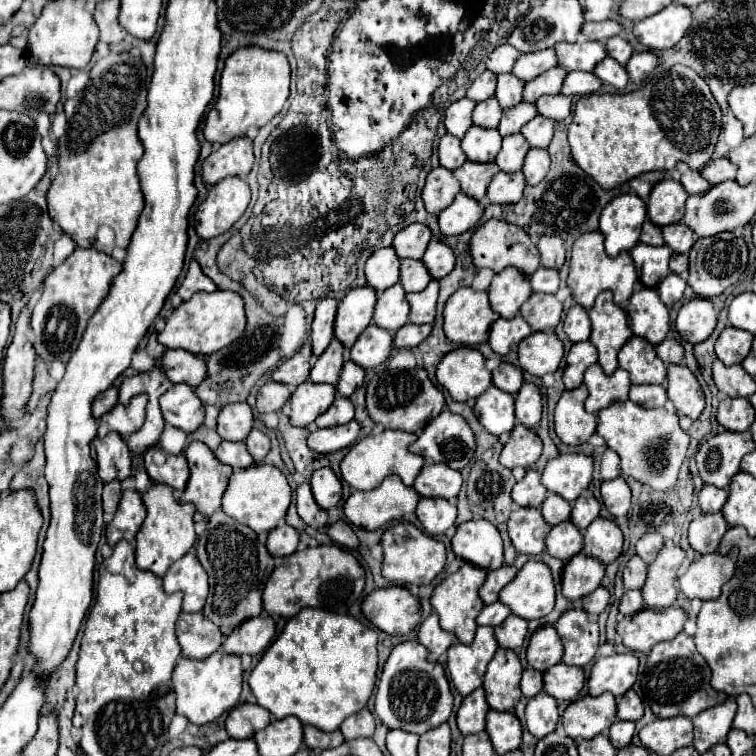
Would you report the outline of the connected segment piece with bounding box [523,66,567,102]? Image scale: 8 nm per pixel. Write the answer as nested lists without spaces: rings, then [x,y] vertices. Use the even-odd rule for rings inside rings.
[[[561,66],[543,72],[541,76],[533,78],[533,80],[529,80],[529,82],[525,84],[523,100],[525,100],[525,102],[535,102],[535,100],[537,100],[539,96],[543,96],[543,94],[559,94],[565,76],[567,76],[567,70],[561,68]]]

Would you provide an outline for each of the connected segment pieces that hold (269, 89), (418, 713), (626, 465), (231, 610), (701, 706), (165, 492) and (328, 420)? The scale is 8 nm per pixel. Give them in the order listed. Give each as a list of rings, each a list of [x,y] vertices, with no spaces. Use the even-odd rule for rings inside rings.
[[[259,46],[237,48],[227,60],[219,80],[219,96],[205,120],[205,138],[215,142],[229,142],[243,136],[249,126],[265,126],[289,98],[289,62],[283,52],[265,50]]]
[[[405,640],[393,648],[389,660],[385,662],[385,668],[379,678],[377,694],[375,694],[375,712],[387,728],[391,728],[391,730],[399,728],[399,730],[413,732],[413,734],[425,734],[425,732],[437,728],[439,724],[443,724],[449,718],[449,714],[453,712],[453,694],[451,694],[445,670],[441,664],[437,666],[435,662],[429,662],[427,656],[429,656],[427,648],[421,646],[417,640]]]
[[[627,400],[613,402],[611,406],[599,410],[597,418],[597,434],[603,436],[607,446],[619,454],[623,476],[631,476],[653,490],[673,488],[689,448],[689,434],[681,430],[675,412],[667,412],[665,408],[647,410]]]
[[[217,510],[197,540],[197,560],[209,574],[209,598],[203,614],[217,624],[225,636],[229,636],[229,632],[233,632],[233,628],[243,620],[261,614],[261,594],[269,574],[275,568],[275,562],[265,544],[257,540],[257,534],[249,526],[239,524],[225,512]]]
[[[681,632],[677,638],[669,642],[653,646],[653,650],[647,656],[645,670],[639,676],[643,698],[647,700],[657,718],[671,718],[671,714],[695,718],[703,710],[723,704],[729,696],[725,692],[713,690],[709,680],[711,680],[711,668],[695,650],[693,638],[687,636],[685,632]]]
[[[153,484],[149,492],[143,494],[143,504],[147,508],[147,518],[137,532],[135,544],[135,560],[141,570],[149,570],[155,576],[163,576],[167,568],[187,554],[187,550],[195,544],[197,534],[193,530],[193,504],[179,504],[173,498],[173,488],[165,484]]]
[[[337,398],[335,404],[315,420],[315,424],[317,424],[317,428],[331,428],[331,426],[347,424],[349,420],[353,420],[351,400],[349,398]]]

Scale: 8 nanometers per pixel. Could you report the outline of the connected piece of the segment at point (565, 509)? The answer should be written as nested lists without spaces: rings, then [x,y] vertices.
[[[549,494],[541,504],[541,514],[551,526],[555,526],[571,518],[571,504],[557,494]]]

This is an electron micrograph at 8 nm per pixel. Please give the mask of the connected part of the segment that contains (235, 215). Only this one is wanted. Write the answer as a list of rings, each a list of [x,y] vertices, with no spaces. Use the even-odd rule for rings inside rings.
[[[231,176],[215,184],[195,212],[195,230],[199,238],[209,240],[227,232],[243,216],[249,200],[249,184],[241,178]]]

